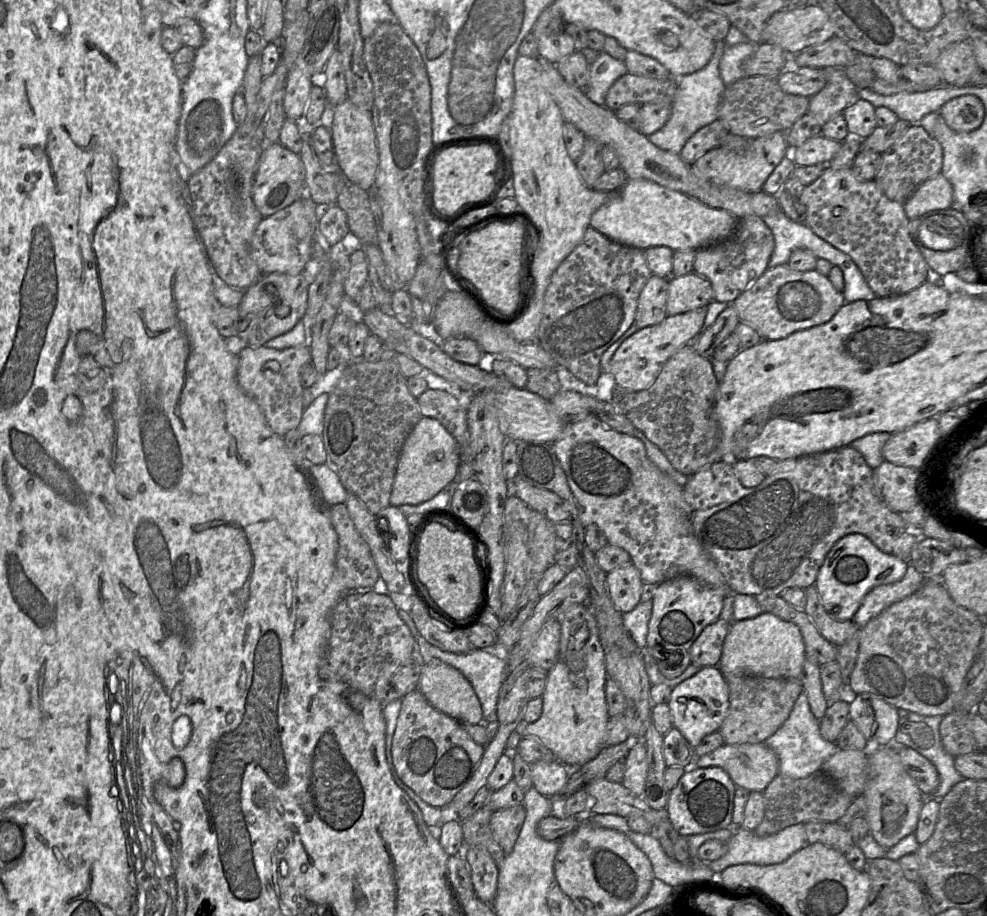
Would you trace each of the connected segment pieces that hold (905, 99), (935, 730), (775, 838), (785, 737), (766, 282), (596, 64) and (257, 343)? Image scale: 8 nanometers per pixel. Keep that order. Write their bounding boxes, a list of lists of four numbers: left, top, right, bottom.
[[857,86,971,124],[893,708,963,799],[703,823,807,874],[764,691,838,778],[731,264,846,340],[580,48,628,106],[237,268,314,347]]

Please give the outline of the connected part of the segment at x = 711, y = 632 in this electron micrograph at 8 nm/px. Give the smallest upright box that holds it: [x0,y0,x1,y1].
[690,619,731,667]

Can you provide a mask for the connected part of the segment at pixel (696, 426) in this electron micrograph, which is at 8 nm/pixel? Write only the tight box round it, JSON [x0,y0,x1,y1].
[611,343,720,477]

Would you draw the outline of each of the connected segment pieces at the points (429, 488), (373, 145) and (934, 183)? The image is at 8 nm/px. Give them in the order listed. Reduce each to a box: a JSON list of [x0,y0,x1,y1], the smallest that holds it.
[[390,416,460,505],[331,99,379,191],[904,174,953,220]]

